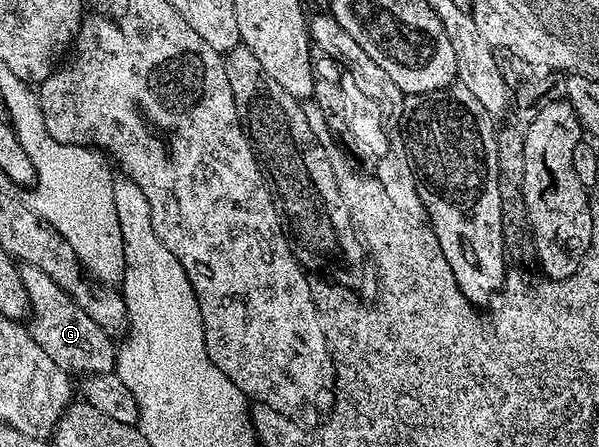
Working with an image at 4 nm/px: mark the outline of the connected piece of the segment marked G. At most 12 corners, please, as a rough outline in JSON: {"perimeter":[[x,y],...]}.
{"perimeter":[[24,265],[34,343],[69,375],[117,350],[42,267]]}

